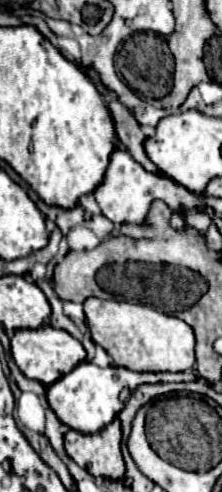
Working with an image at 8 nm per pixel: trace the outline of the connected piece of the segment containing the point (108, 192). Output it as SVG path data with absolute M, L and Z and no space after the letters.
M117 149L111 155L111 163L109 163L109 169L105 173L105 179L95 189L93 197L97 199L97 203L101 207L101 213L107 219L111 219L115 225L123 225L123 223L145 225L147 213L151 209L151 203L157 201L157 199L165 201L167 207L171 211L177 211L177 213L183 213L185 209L189 209L189 211L203 211L205 209L203 195L191 193L189 189L181 187L179 183L175 183L169 177L163 177L163 175L157 175L157 173L149 173L125 149Z

